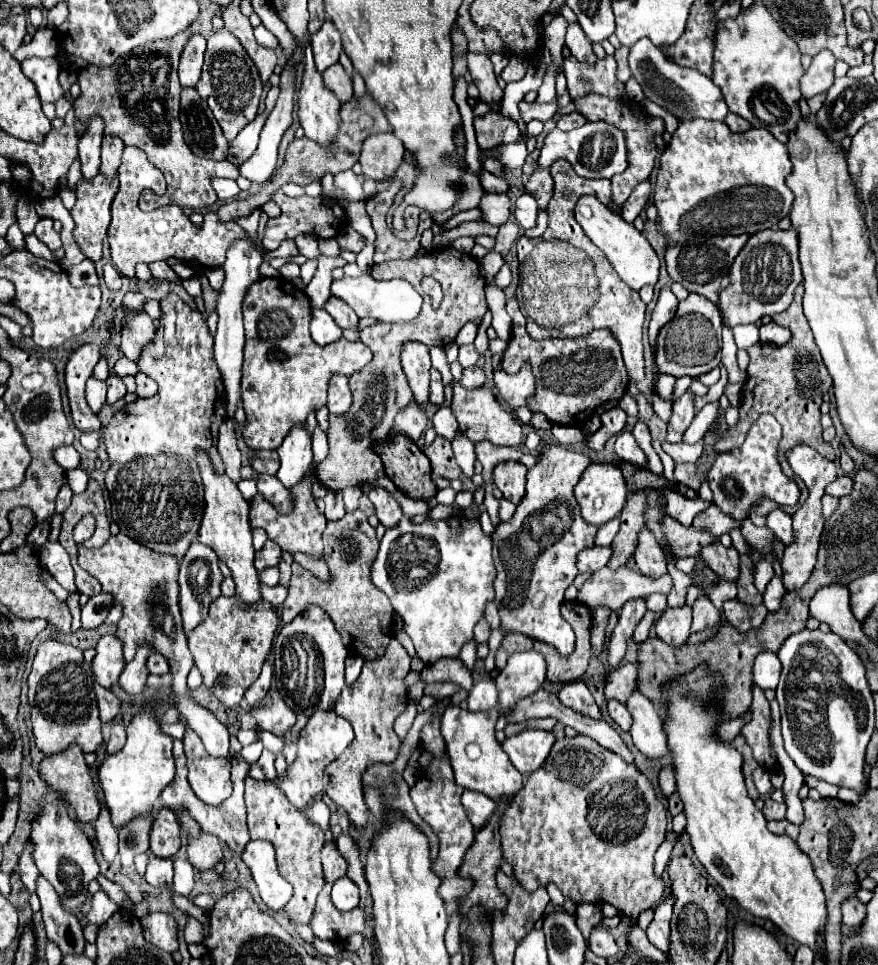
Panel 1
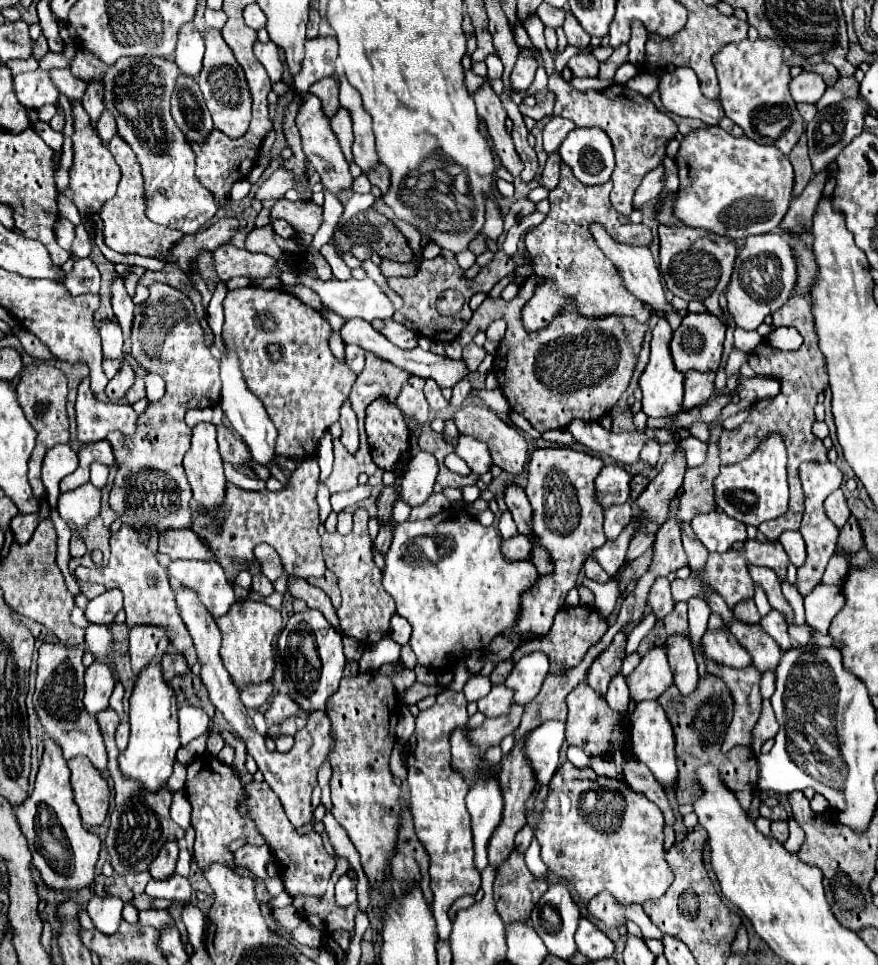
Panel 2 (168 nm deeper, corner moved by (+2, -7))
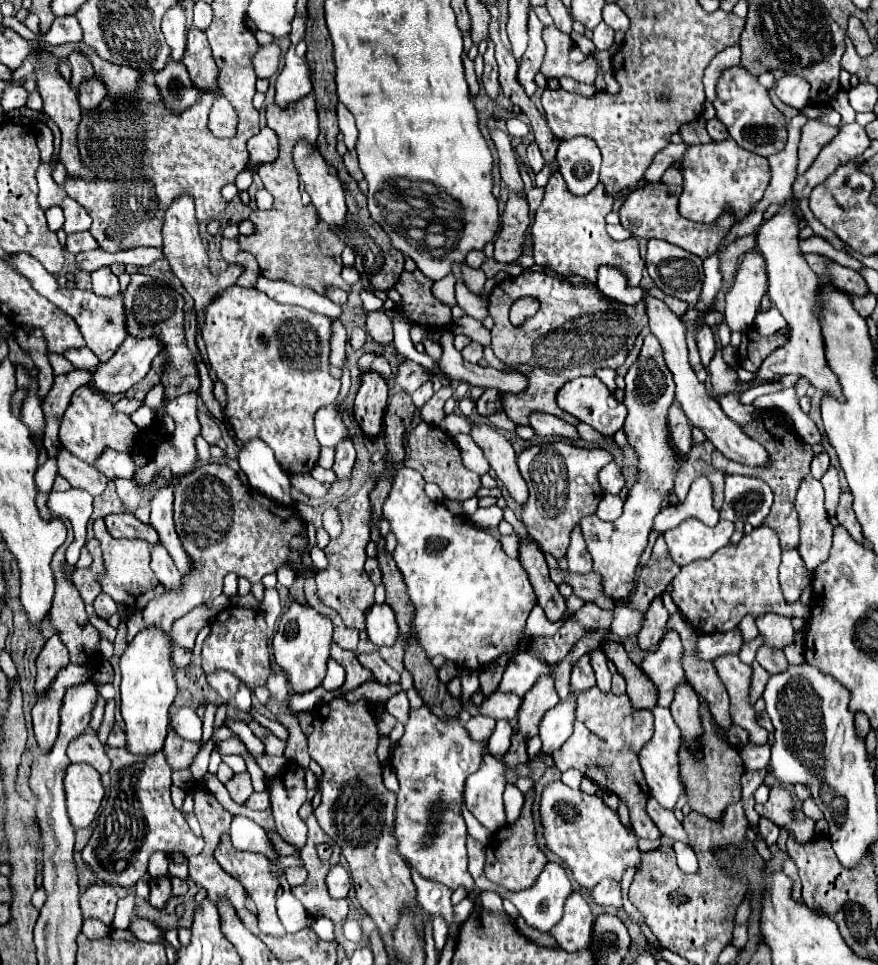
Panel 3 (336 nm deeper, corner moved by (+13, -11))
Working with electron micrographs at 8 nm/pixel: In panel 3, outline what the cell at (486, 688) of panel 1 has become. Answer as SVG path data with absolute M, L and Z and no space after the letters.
M496 691L484 699L484 703L480 705L480 713L492 719L514 719L520 703L522 699L518 695Z

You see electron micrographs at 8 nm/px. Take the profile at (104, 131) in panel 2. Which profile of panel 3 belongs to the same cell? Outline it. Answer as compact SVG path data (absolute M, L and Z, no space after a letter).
M90 79L88 83L84 83L84 87L80 87L78 91L78 101L80 101L80 107L82 111L94 111L100 101L104 99L106 91L104 91L104 85L100 83L100 79Z

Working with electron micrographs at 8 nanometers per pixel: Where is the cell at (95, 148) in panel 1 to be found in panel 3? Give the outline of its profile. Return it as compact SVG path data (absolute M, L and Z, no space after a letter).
M76 53L68 57L68 63L72 67L72 89L78 89L86 79L92 79L92 63L88 63L88 59L84 59L84 55Z

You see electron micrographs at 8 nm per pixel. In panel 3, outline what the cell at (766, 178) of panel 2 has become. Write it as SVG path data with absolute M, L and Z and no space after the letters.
M732 139L712 141L706 145L690 145L682 155L680 171L684 183L678 211L684 219L698 223L716 223L724 213L730 213L734 223L740 223L754 211L772 177L768 159L744 151Z

